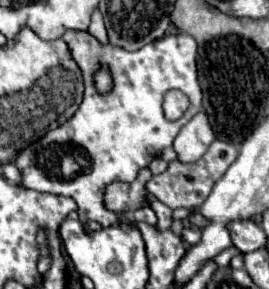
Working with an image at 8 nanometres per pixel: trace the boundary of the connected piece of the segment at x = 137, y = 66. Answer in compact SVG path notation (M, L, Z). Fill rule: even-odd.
M68 30L64 32L62 40L68 44L74 62L80 66L82 70L82 78L84 78L84 100L78 108L78 112L72 116L72 120L68 120L68 124L52 130L50 134L46 134L30 152L20 152L20 156L16 158L16 166L22 172L22 186L32 188L36 192L46 192L46 194L56 194L56 196L70 196L76 200L78 204L78 212L80 212L80 220L88 222L94 220L100 226L110 226L118 220L118 216L114 212L108 212L102 204L102 196L104 196L104 188L110 182L122 180L122 182L132 182L138 174L140 168L146 168L156 156L160 156L160 152L168 146L172 146L174 138L178 136L180 128L202 108L202 92L200 92L200 84L198 84L198 76L196 76L196 40L188 34L176 34L176 36L164 36L160 40L154 40L150 44L146 44L140 50L124 50L120 46L112 46L112 44L100 44L94 36L90 36L88 32L78 32L78 30ZM98 62L108 64L112 76L114 76L114 88L108 96L100 96L94 88L92 88L92 70L96 68ZM178 88L184 94L188 94L190 98L190 108L184 112L182 118L178 120L168 120L162 112L162 98L168 90Z

